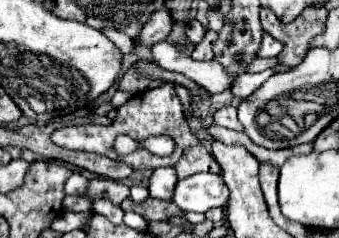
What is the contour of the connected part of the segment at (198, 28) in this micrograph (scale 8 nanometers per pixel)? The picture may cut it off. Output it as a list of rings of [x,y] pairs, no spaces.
[[[192,20],[192,22],[186,26],[186,38],[188,38],[192,44],[198,44],[198,42],[204,38],[204,26],[202,26],[198,20]]]

